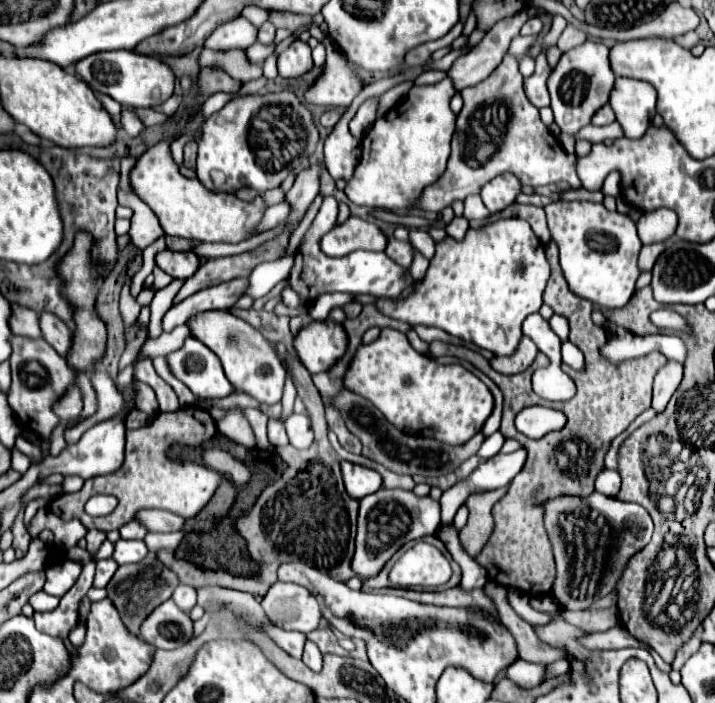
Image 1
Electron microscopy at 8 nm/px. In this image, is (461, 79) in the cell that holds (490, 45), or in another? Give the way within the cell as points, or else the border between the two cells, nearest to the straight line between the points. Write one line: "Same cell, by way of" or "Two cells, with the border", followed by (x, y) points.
Same cell, by way of (474, 62)

